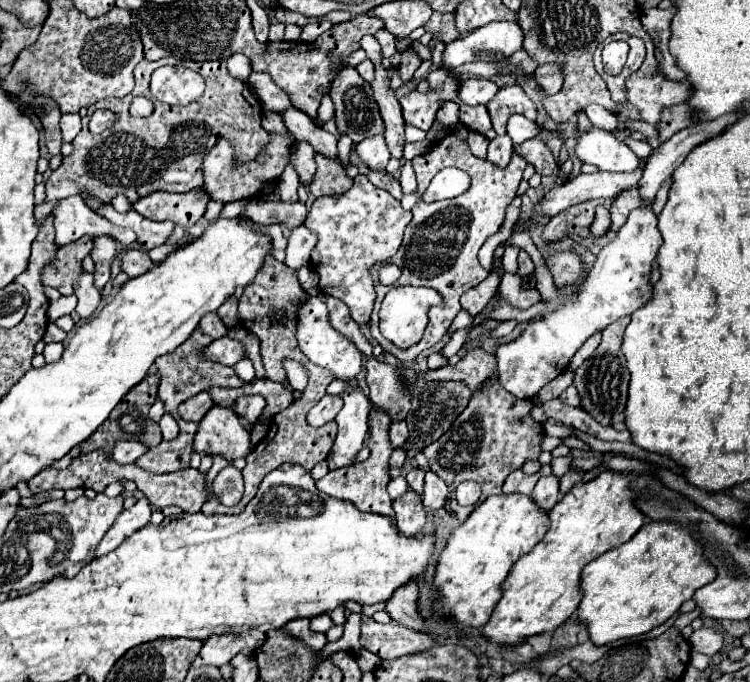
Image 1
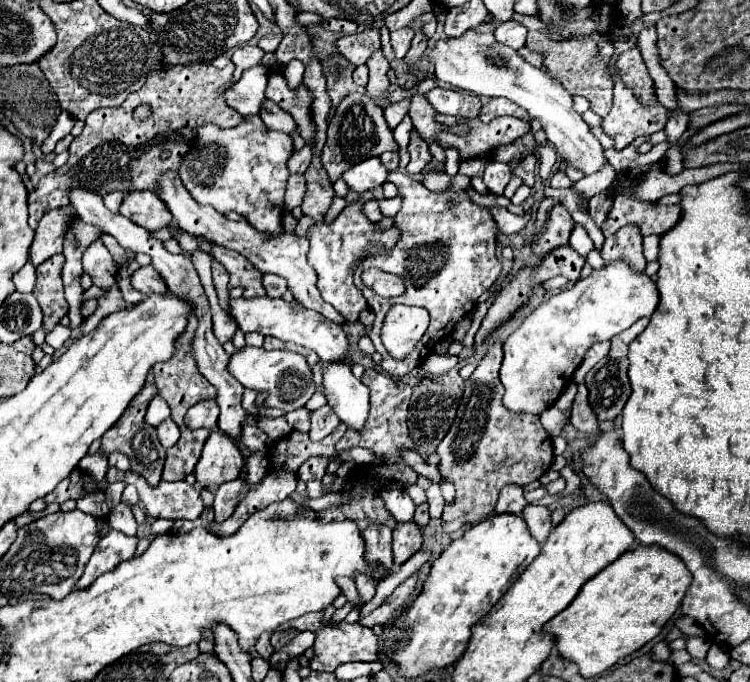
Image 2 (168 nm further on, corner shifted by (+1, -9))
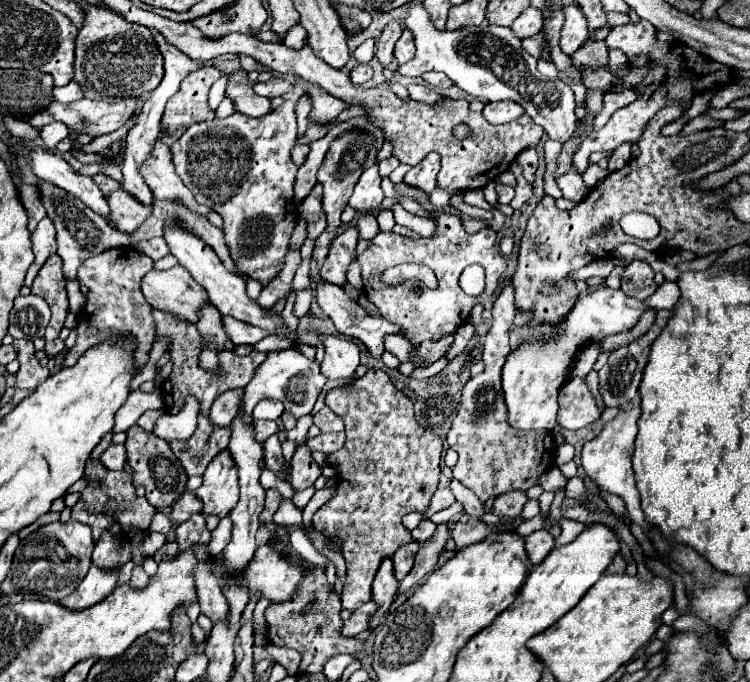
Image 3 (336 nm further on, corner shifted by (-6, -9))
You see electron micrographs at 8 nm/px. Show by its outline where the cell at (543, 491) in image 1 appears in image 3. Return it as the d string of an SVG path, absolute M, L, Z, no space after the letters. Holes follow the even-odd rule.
M544 528L526 536L526 552L528 552L532 564L540 564L552 548L554 548L554 536Z

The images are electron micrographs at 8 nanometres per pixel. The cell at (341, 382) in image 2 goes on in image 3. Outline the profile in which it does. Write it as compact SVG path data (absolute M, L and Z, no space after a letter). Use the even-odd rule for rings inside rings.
M334 336L324 338L324 348L326 348L326 358L320 364L322 374L328 380L346 380L340 388L348 388L356 382L354 374L356 368L360 366L360 348L358 344Z

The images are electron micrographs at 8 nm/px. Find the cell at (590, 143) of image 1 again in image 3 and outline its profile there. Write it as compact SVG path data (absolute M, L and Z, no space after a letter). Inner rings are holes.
M422 4L410 6L408 14L406 14L406 28L414 34L416 40L416 56L414 60L398 66L398 70L404 76L422 76L428 70L436 70L436 72L444 72L460 90L468 92L470 96L484 100L484 102L498 102L498 100L512 100L518 102L526 114L544 128L544 132L548 134L548 138L562 142L568 140L568 136L572 136L572 132L576 132L576 124L580 122L578 116L574 114L574 92L570 90L570 86L562 84L560 80L550 80L546 76L542 76L536 70L536 58L532 58L524 48L522 42L516 40L516 36L512 34L510 28L502 28L502 26L488 26L486 22L482 26L468 26L468 28L458 28L456 32L450 30L436 30L436 26L430 22L428 12L424 10Z

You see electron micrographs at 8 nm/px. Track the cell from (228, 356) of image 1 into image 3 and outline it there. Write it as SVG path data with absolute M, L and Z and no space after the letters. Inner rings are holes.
M294 348L270 352L260 368L256 368L256 376L252 376L252 380L244 386L244 422L253 424L253 408L262 398L280 400L284 404L284 410L290 412L294 418L310 414L324 384L326 378L320 374L320 364L316 360L308 360Z

